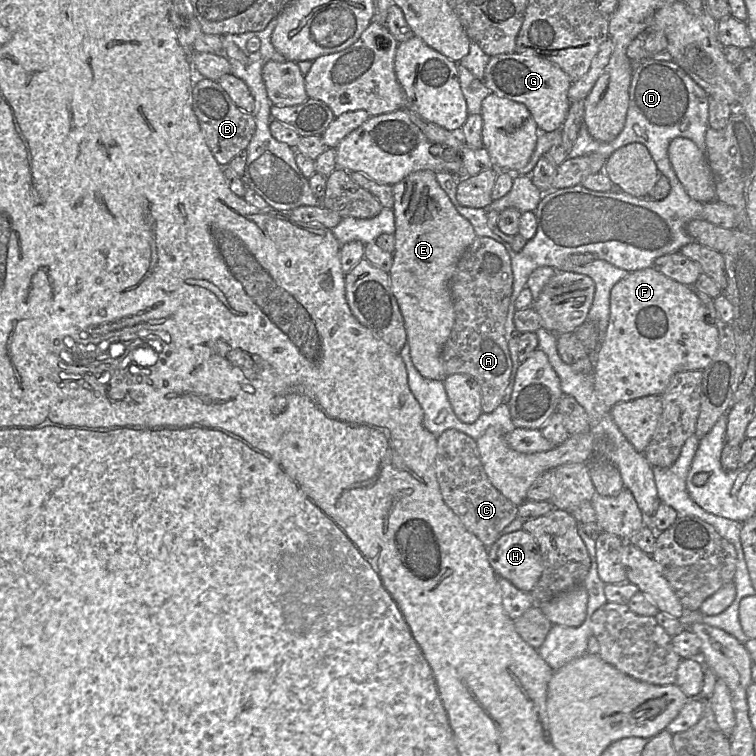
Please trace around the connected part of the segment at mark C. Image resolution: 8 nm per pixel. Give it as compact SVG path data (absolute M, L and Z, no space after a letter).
M447 429L437 438L435 472L445 504L486 548L491 547L502 536L502 531L517 518L518 507L490 483L476 441L466 434Z

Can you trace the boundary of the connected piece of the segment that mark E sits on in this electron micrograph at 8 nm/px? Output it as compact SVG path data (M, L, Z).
M417 171L392 187L395 247L388 273L391 291L404 319L414 367L426 379L444 381L442 349L455 320L451 281L461 256L477 235L437 182L436 173Z

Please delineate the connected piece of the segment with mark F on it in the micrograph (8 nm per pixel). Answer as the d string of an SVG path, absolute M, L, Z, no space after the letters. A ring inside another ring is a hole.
M654 267L629 272L610 293L609 323L596 352L595 392L608 408L648 395L661 396L676 373L707 368L718 346L717 325L692 287L667 277Z

